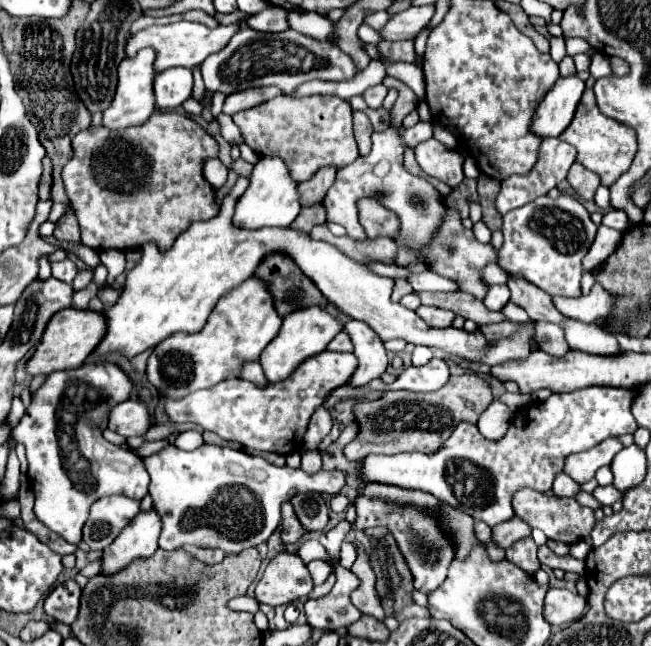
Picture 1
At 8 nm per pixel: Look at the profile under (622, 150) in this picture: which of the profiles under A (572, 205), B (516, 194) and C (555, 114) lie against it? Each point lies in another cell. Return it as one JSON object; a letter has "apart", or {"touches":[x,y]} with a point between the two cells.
{"A":"apart","B":{"touches":[570,145]},"C":{"touches":[574,114]}}

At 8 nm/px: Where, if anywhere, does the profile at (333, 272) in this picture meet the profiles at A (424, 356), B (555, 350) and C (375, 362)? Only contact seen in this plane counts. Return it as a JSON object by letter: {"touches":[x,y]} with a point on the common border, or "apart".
{"A":{"touches":[422,345]},"B":{"touches":[534,332]},"C":{"touches":[370,327]}}

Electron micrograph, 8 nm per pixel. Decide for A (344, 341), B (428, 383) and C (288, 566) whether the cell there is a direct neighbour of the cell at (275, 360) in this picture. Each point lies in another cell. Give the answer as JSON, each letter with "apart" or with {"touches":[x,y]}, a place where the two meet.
{"A":{"touches":[334,338]},"B":"apart","C":"apart"}

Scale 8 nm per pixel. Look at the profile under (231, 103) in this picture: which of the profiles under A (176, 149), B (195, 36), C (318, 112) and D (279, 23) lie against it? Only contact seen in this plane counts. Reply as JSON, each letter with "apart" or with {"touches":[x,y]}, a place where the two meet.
{"A":"apart","B":"apart","C":{"touches":[257,105]},"D":"apart"}

